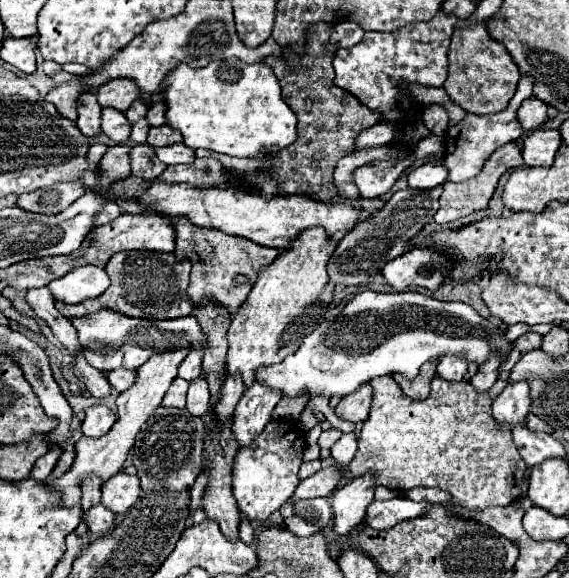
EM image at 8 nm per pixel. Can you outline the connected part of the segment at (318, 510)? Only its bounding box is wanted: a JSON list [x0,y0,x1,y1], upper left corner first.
[279,499,333,537]

